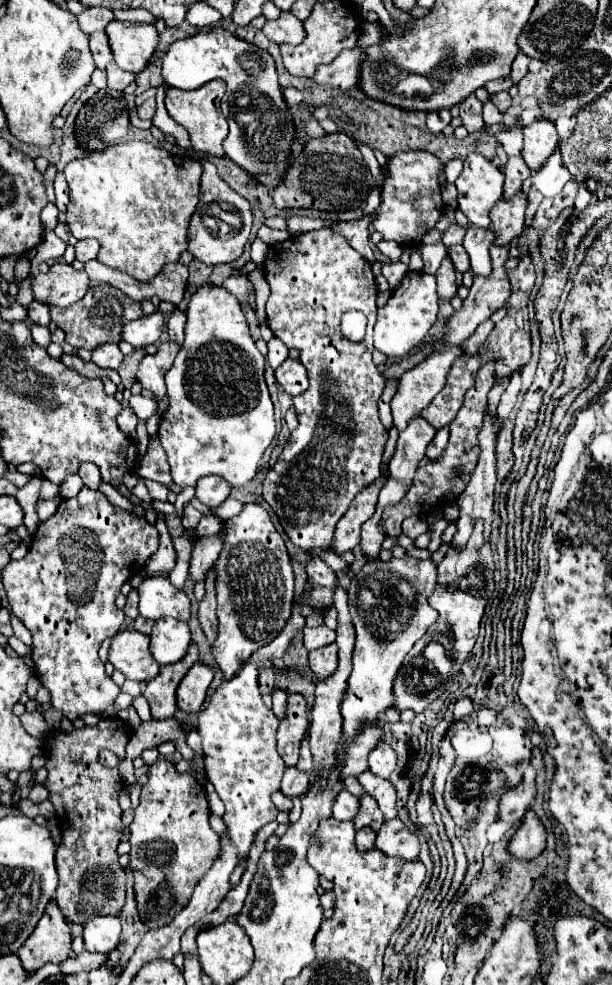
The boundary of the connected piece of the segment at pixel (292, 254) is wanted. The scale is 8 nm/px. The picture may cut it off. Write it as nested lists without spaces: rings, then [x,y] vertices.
[[[333,229],[307,231],[289,237],[287,241],[275,243],[269,247],[269,253],[263,261],[265,279],[271,287],[271,295],[265,303],[267,325],[273,337],[281,339],[287,349],[299,351],[299,361],[307,369],[309,387],[293,397],[293,405],[297,409],[299,427],[291,431],[277,463],[269,469],[263,481],[263,499],[271,505],[275,515],[279,517],[283,531],[287,537],[301,549],[329,549],[333,541],[333,531],[337,519],[345,515],[355,495],[381,477],[381,457],[387,441],[387,431],[379,421],[377,401],[385,389],[385,379],[373,365],[373,339],[371,327],[361,343],[351,343],[341,335],[339,323],[341,315],[349,309],[359,309],[367,315],[369,325],[375,325],[377,319],[377,289],[375,277],[371,271],[369,277],[369,261],[365,261],[347,239]]]

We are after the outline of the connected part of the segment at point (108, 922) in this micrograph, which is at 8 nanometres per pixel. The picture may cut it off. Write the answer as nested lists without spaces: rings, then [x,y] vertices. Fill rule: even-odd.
[[[105,915],[97,919],[89,919],[83,925],[83,941],[85,949],[93,953],[111,953],[119,945],[121,923],[115,915]]]

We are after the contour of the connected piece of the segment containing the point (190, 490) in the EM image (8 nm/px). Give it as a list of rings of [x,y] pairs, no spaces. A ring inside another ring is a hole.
[[[191,486],[184,488],[181,493],[177,495],[177,499],[174,505],[176,507],[178,516],[182,516],[184,505],[188,503],[193,497],[195,497],[195,488]]]

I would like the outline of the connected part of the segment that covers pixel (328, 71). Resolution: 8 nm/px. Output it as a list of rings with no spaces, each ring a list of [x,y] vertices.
[[[357,47],[341,51],[341,55],[337,55],[337,59],[333,63],[317,67],[317,71],[311,79],[317,85],[325,85],[325,87],[339,89],[339,91],[349,91],[355,87],[355,83],[359,79],[359,65],[363,59],[365,59],[365,55]]]

